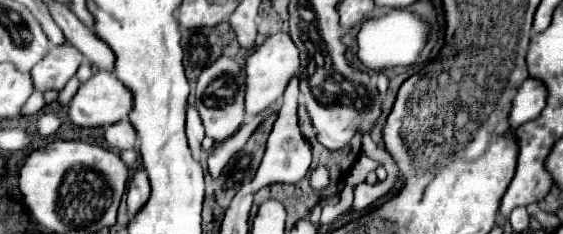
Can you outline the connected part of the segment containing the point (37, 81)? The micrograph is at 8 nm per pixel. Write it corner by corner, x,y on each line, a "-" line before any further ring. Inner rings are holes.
65,41
59,47
53,47
31,71
33,85
43,91
57,89
61,91
65,83
77,73
79,65
83,61
83,55
69,43

